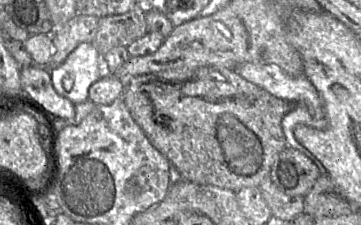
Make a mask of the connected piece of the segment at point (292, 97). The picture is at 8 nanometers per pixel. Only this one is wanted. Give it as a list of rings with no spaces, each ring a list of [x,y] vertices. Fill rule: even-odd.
[[[247,62],[236,66],[233,70],[247,81],[264,89],[269,94],[289,103],[289,111],[282,119],[282,129],[288,146],[291,146],[308,156],[319,168],[321,174],[329,175],[328,171],[323,167],[317,157],[300,144],[293,134],[293,129],[298,124],[307,125],[316,129],[324,129],[327,126],[324,105],[313,84],[304,75],[290,76],[275,64],[264,65]]]

